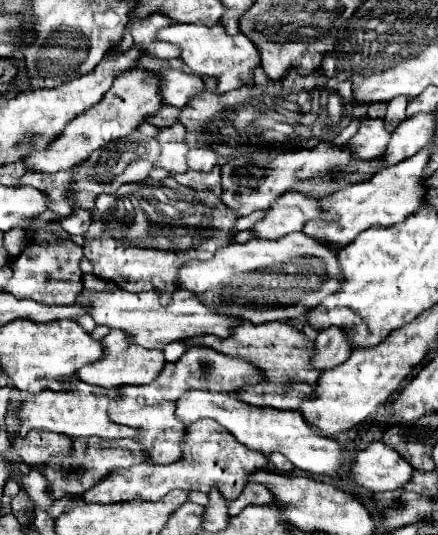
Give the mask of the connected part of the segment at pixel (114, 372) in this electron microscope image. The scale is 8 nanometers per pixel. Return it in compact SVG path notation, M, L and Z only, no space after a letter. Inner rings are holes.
M110 330L110 334L104 338L104 350L108 350L108 354L104 354L100 362L80 368L80 374L76 374L80 380L102 388L116 388L126 384L150 384L160 376L166 364L166 358L160 350L144 350L142 346L136 346L132 338L122 330Z

